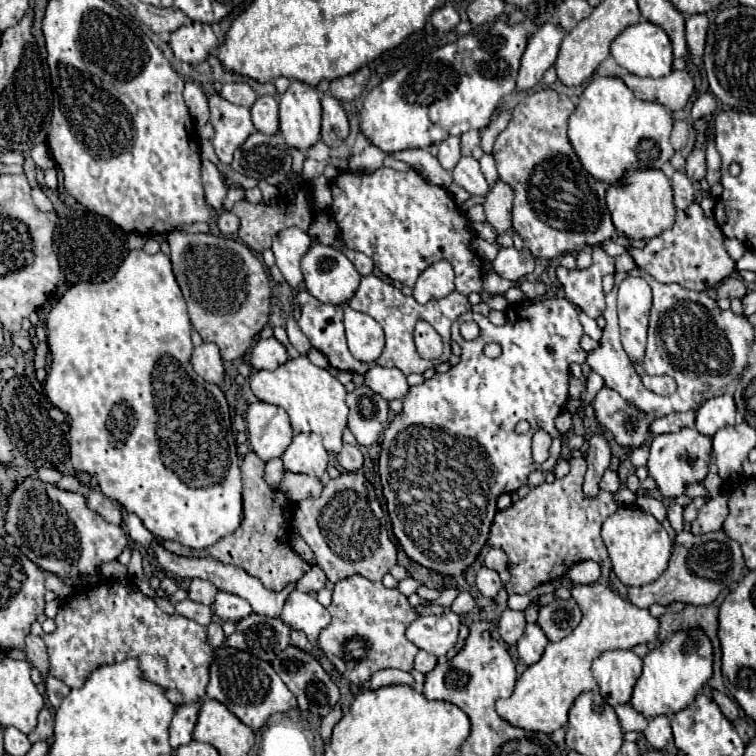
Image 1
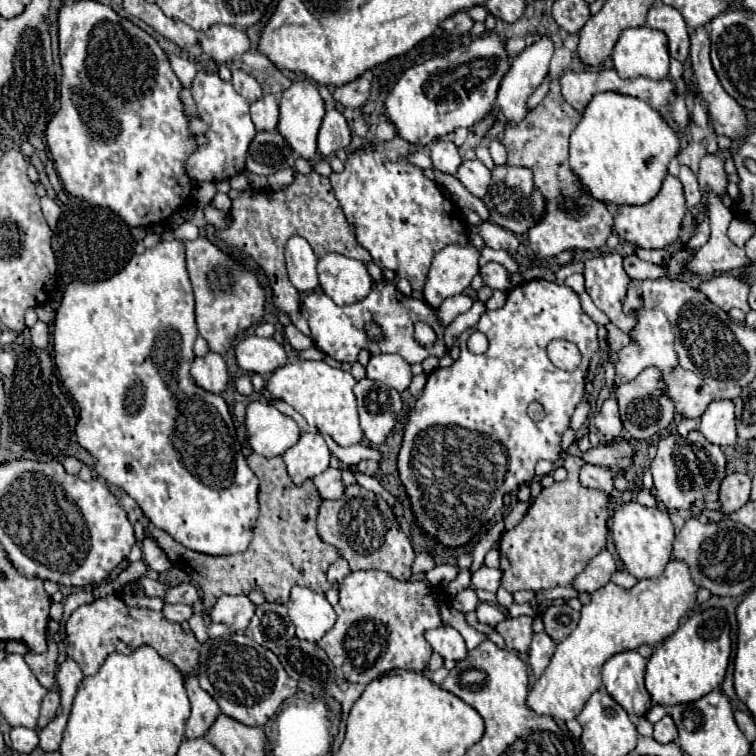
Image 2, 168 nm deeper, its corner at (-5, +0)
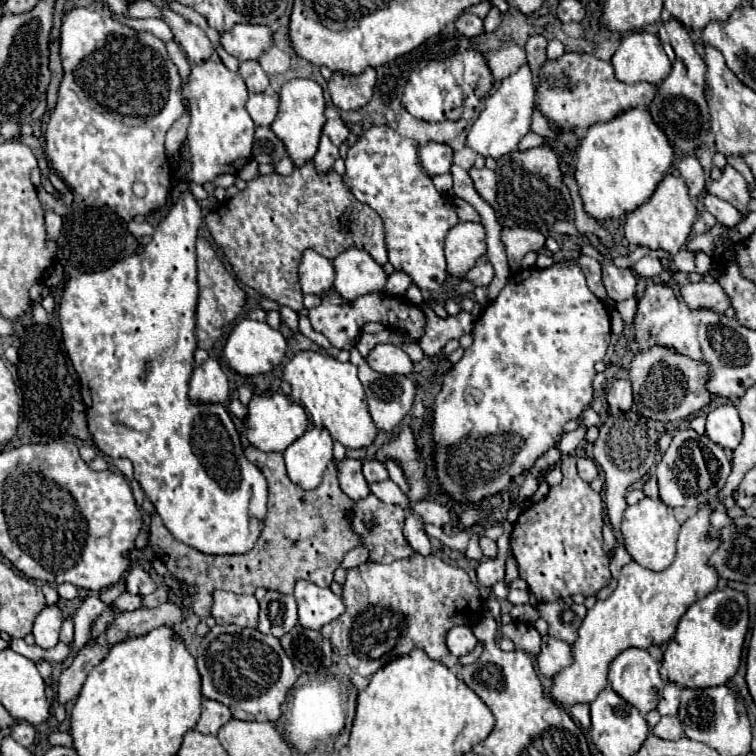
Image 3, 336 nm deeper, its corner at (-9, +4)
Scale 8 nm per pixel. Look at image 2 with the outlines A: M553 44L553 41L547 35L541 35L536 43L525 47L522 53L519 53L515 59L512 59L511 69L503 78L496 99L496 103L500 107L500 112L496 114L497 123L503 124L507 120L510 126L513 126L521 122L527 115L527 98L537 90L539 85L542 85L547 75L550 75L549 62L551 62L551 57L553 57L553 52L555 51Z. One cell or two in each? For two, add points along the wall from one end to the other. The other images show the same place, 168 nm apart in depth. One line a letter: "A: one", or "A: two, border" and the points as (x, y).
A: one

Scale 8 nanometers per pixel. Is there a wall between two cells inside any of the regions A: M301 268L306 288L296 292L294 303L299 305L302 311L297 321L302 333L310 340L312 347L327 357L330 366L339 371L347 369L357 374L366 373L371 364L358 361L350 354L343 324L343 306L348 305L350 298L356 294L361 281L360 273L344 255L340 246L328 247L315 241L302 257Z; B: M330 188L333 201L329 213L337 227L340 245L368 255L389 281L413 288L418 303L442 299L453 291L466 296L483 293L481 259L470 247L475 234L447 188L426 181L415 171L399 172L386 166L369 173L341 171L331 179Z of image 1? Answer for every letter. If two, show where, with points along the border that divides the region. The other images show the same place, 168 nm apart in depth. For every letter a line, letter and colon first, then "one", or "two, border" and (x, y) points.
A: two, border (305, 290), (322, 302), (340, 304), (342, 306)
B: two, border (413, 287), (417, 277), (432, 262), (445, 258), (454, 271), (455, 290)

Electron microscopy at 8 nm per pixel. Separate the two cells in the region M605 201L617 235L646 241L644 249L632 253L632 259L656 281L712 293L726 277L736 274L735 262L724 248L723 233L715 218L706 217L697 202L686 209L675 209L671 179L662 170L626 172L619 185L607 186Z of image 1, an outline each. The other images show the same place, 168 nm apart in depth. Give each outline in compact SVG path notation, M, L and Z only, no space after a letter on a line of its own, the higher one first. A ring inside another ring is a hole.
M660 169L626 172L626 176L624 176L624 179L622 179L619 185L607 186L605 201L617 235L625 235L629 240L650 240L653 239L653 237L658 237L658 235L666 231L666 229L671 229L671 227L674 226L677 209L675 209L673 203L671 179Z
M697 202L677 210L671 229L645 241L644 249L636 249L632 259L639 269L660 283L677 283L686 289L712 293L726 277L736 274L735 262L724 248L722 230L719 230L715 218L706 217Z

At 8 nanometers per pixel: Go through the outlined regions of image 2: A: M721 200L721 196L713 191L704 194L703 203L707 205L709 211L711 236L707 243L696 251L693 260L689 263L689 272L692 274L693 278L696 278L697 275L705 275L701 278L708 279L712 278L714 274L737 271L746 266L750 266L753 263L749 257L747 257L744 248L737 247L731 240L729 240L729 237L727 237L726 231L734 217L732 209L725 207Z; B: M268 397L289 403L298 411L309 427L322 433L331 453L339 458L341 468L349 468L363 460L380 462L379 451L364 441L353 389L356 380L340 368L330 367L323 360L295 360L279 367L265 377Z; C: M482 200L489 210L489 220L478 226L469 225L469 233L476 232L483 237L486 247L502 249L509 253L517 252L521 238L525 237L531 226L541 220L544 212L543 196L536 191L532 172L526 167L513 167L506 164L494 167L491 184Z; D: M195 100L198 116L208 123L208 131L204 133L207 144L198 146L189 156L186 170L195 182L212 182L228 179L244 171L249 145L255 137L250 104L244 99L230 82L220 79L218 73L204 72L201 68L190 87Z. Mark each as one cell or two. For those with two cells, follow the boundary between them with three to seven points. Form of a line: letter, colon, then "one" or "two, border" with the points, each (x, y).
A: one
B: two, border (324, 436), (330, 436), (341, 446), (362, 442)
C: two, border (488, 221), (499, 224), (521, 237)
D: one

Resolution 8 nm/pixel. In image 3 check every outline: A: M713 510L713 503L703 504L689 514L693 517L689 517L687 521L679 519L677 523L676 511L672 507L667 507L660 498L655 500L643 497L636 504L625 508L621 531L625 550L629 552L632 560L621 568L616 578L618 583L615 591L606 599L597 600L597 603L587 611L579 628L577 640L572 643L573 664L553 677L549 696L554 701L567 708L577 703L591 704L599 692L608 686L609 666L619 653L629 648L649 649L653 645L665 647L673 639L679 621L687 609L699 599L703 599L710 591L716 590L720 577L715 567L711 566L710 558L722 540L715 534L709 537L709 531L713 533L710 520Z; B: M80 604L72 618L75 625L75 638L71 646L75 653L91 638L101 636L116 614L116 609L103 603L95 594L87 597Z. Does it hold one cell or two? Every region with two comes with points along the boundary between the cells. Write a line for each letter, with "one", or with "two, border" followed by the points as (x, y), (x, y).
A: two, border (681, 521), (674, 557), (664, 569), (658, 571), (650, 570), (632, 560)
B: two, border (110, 607), (93, 622), (90, 632), (91, 637)

